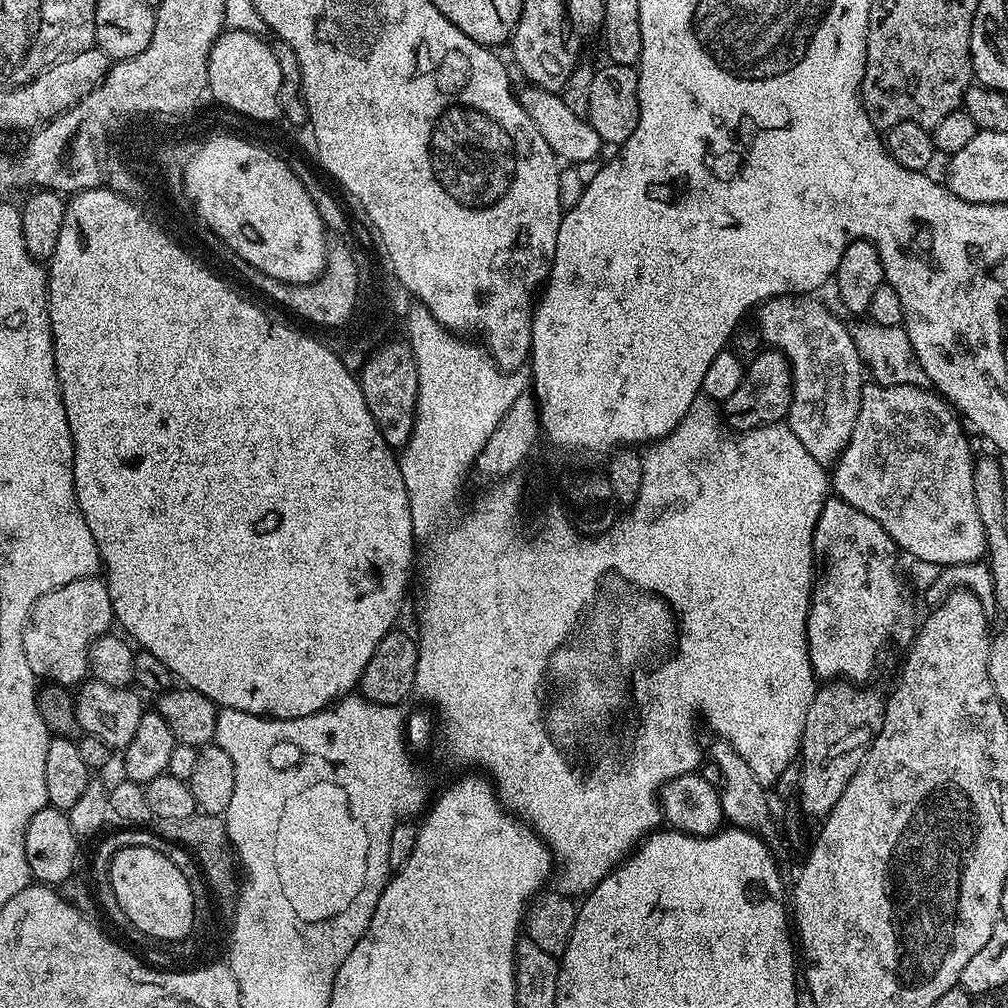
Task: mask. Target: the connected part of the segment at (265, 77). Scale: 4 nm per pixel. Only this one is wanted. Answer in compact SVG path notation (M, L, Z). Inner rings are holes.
M225 30L214 42L210 50L208 63L208 92L217 100L221 109L228 109L238 115L247 116L249 121L272 122L275 116L281 115L280 87L282 86L282 70L278 66L275 47L264 41L263 35L255 32L234 32Z

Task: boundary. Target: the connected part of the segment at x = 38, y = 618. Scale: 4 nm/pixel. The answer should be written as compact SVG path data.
M99 575L78 578L61 588L50 590L32 607L28 625L24 627L24 653L30 670L41 681L49 684L79 686L84 683L90 672L90 650L99 636L105 635L114 624L112 599L107 583Z

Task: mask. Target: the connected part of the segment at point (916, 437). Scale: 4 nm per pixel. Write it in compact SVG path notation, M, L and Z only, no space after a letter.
M865 383L854 434L850 434L850 442L841 450L830 472L830 484L839 499L854 506L854 510L862 510L862 514L870 514L890 534L901 553L909 552L924 564L974 564L986 552L984 527L970 490L970 465L974 456L968 453L966 445L956 445L959 423L957 413L927 387Z

